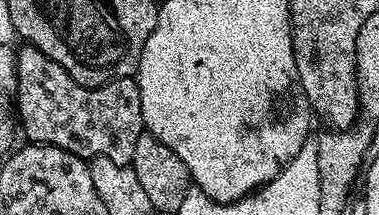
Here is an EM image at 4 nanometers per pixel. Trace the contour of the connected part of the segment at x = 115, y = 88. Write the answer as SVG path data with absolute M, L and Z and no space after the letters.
M22 44L17 47L18 92L16 118L20 130L27 134L31 143L39 146L59 146L84 159L106 156L115 164L129 166L134 161L136 140L144 133L142 109L140 108L140 88L134 78L117 78L102 86L82 86L56 60L48 60L44 52L34 46Z

